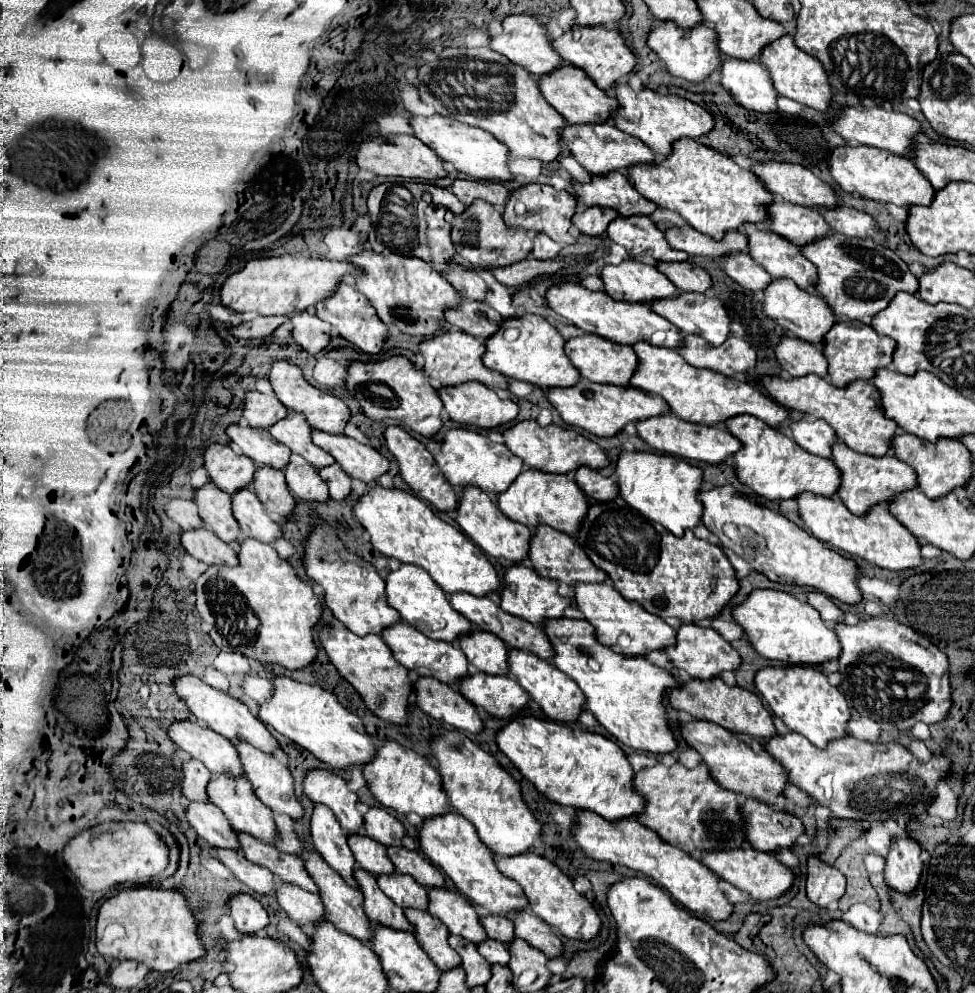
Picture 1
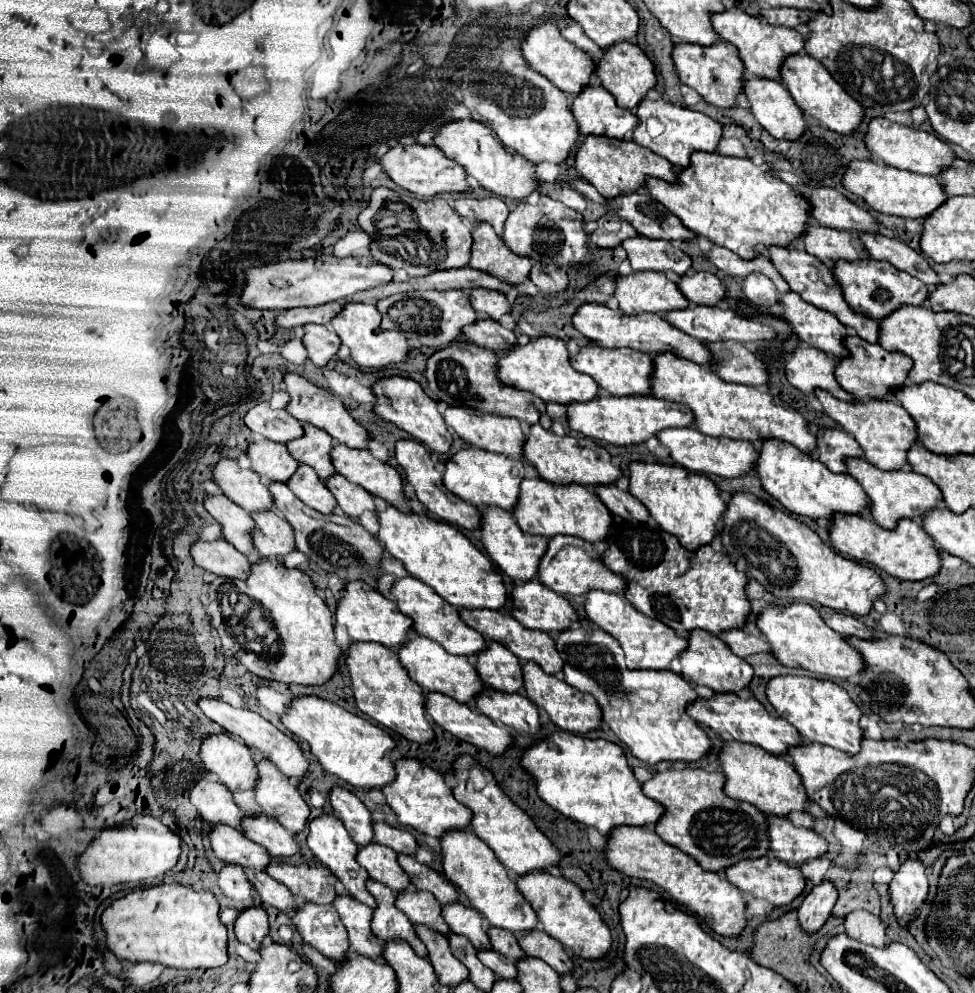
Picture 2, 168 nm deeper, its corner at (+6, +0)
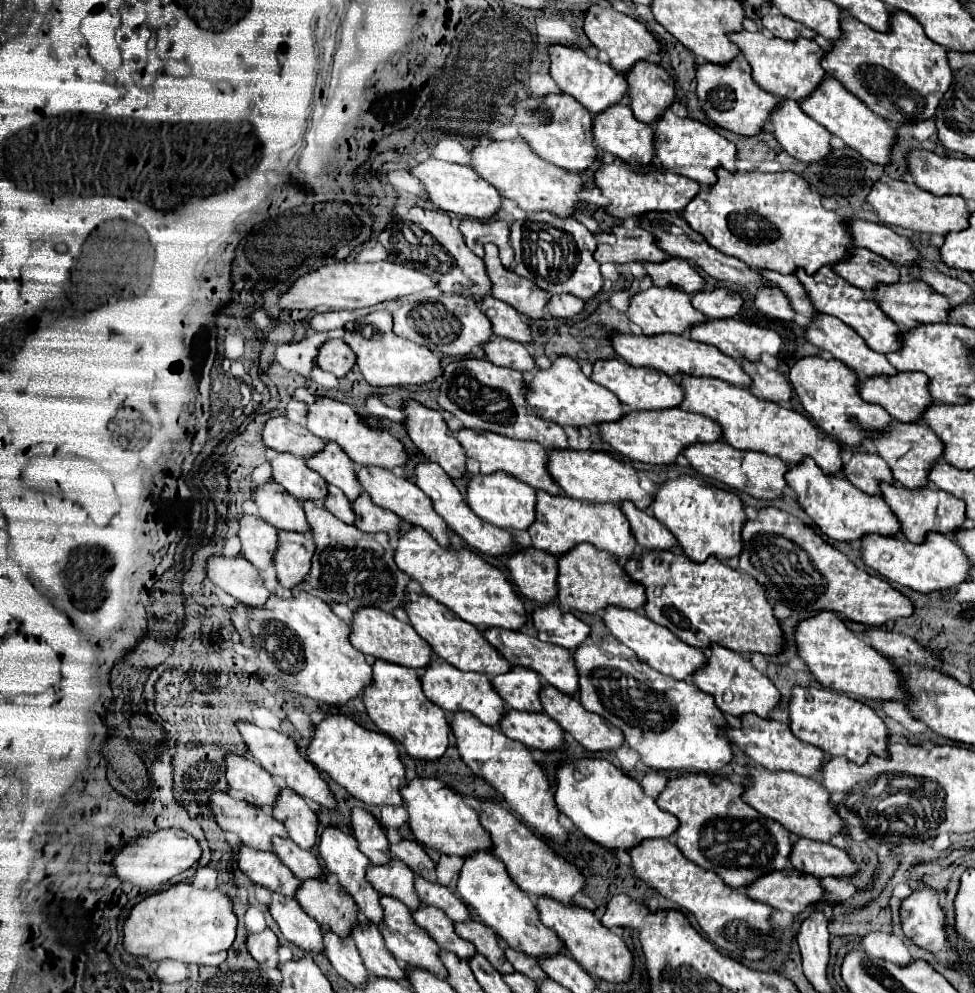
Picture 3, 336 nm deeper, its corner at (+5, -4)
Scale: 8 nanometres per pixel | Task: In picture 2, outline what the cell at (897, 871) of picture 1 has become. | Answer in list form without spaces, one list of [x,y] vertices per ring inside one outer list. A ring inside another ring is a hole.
[[[906,859],[890,883],[890,899],[898,923],[912,923],[928,899],[926,867],[918,859]]]

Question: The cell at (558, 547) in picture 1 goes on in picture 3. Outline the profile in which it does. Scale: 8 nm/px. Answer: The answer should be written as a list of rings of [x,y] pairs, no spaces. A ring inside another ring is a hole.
[[[589,543],[575,545],[573,551],[559,557],[557,575],[557,603],[561,607],[577,609],[581,613],[595,613],[607,605],[617,605],[625,609],[641,609],[645,603],[645,589],[637,581],[629,579],[621,565],[605,551],[593,549]]]

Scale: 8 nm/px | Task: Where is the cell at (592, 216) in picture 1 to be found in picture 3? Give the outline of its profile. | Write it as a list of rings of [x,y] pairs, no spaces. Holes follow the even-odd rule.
[[[615,227],[613,233],[617,241],[613,245],[609,243],[599,243],[595,257],[599,263],[631,263],[631,261],[665,261],[669,259],[667,253],[663,253],[655,245],[655,237],[641,227],[637,227],[639,235],[635,237],[629,229],[625,227]]]

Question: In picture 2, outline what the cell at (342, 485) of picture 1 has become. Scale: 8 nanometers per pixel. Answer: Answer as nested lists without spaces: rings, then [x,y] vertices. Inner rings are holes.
[[[336,475],[336,477],[330,477],[326,481],[328,489],[332,489],[332,495],[336,497],[340,509],[352,517],[352,519],[360,519],[360,515],[364,511],[372,511],[376,513],[376,505],[374,505],[374,497],[362,489],[360,485],[354,485],[350,483],[346,477],[342,475]]]

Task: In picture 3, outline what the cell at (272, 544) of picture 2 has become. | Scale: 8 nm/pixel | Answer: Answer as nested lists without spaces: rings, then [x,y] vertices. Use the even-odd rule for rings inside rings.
[[[277,533],[277,551],[273,557],[273,567],[277,571],[279,585],[285,589],[295,587],[303,581],[311,567],[311,553],[315,551],[313,539],[301,533]]]

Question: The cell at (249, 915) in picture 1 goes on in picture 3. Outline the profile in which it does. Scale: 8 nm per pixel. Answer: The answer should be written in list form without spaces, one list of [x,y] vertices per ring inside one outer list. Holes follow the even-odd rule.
[[[269,927],[265,931],[261,931],[261,933],[247,935],[247,951],[249,951],[249,955],[259,963],[267,963],[269,967],[279,965],[277,945],[279,945],[277,937]]]

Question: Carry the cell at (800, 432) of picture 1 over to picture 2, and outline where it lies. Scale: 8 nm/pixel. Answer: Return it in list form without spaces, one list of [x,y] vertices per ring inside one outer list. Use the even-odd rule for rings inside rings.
[[[826,429],[818,435],[818,461],[822,461],[832,473],[848,473],[846,459],[864,457],[862,447],[844,431]]]

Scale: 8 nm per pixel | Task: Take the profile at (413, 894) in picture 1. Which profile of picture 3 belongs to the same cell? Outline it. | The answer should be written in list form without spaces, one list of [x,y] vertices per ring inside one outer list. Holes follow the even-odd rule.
[[[421,905],[411,915],[413,915],[413,921],[417,921],[417,925],[421,925],[421,929],[425,929],[429,933],[429,937],[433,937],[433,941],[437,941],[437,945],[443,951],[451,951],[461,959],[469,959],[475,953],[473,943],[455,935],[453,921],[449,921],[449,917],[445,917],[445,913],[441,909]]]

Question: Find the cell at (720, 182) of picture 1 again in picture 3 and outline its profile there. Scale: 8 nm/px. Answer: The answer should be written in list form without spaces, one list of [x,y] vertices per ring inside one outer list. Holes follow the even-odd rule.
[[[717,169],[717,181],[697,193],[693,201],[685,207],[681,217],[689,223],[689,227],[705,237],[709,245],[719,249],[725,255],[737,257],[747,263],[751,269],[773,269],[779,273],[793,273],[795,267],[805,269],[807,273],[815,273],[823,265],[833,265],[847,255],[847,249],[853,245],[849,233],[843,227],[843,219],[839,213],[829,211],[821,205],[821,195],[811,191],[809,185],[791,171],[781,173],[759,173],[759,171],[735,171],[729,173],[725,169]]]

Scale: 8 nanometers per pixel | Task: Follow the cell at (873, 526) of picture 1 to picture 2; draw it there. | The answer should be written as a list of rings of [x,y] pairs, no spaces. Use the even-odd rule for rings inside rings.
[[[856,515],[834,517],[834,527],[830,529],[832,547],[856,561],[866,561],[876,565],[878,569],[902,579],[902,581],[922,581],[928,577],[938,575],[940,563],[940,549],[936,547],[934,539],[916,523],[916,521],[900,521],[900,529],[888,531],[882,529],[876,521]]]

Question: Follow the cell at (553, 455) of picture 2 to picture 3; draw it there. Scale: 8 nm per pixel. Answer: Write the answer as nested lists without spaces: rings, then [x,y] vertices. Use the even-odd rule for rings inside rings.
[[[575,449],[549,451],[547,471],[553,477],[553,481],[561,487],[561,491],[573,499],[585,499],[595,503],[633,501],[643,511],[651,505],[651,499],[653,499],[651,493],[639,487],[635,469],[605,451],[575,451]]]

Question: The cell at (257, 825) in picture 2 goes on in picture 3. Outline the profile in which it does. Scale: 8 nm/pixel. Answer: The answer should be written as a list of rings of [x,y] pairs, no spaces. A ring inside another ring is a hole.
[[[275,837],[273,851],[301,881],[309,877],[323,877],[323,869],[319,867],[319,861],[315,859],[315,855],[311,851],[301,849],[289,837]]]

